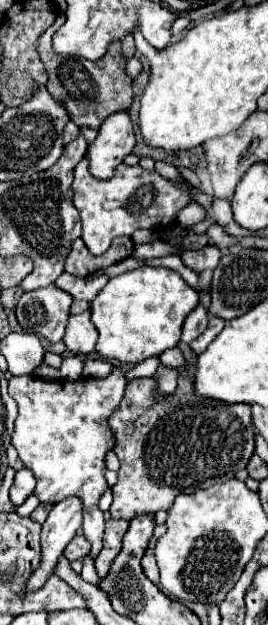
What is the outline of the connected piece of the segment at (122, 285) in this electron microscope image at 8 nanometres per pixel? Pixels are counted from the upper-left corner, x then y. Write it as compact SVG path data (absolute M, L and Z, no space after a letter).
M139 267L135 271L127 271L121 273L113 279L109 279L109 283L99 291L99 295L89 303L89 313L91 313L91 321L99 331L99 339L97 339L97 347L95 351L103 357L103 359L117 359L119 363L141 363L147 357L155 357L161 355L165 349L171 349L179 343L181 337L181 325L185 321L185 317L197 307L199 303L199 293L195 289L191 289L179 273L165 269L165 267Z

